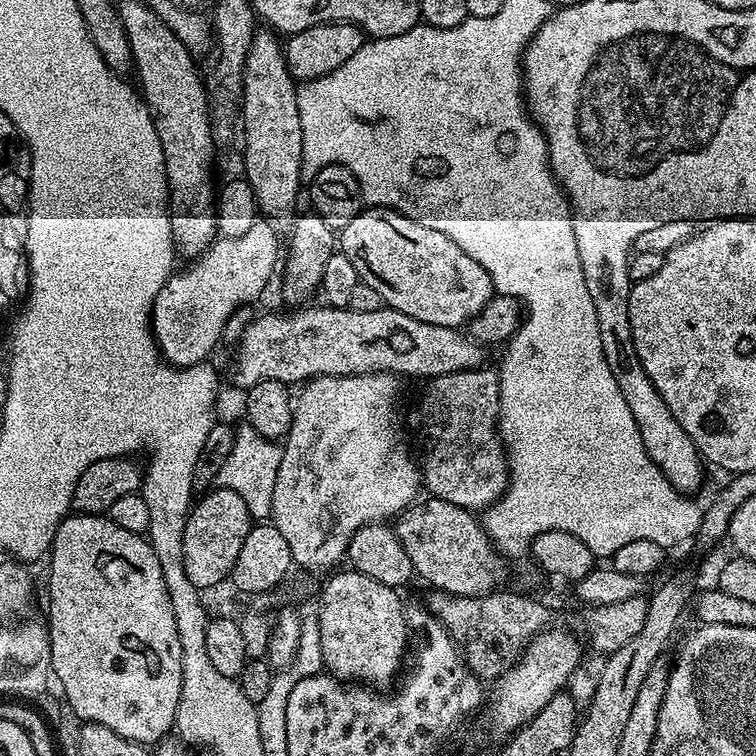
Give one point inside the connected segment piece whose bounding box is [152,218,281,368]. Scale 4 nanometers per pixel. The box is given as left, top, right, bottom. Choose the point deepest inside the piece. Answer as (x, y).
(188, 318)

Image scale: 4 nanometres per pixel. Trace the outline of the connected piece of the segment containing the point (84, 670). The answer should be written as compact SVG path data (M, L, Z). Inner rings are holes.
M69 514L64 517L64 521L58 526L55 538L52 539L50 549L50 557L52 561L48 564L48 620L46 619L46 627L48 630L48 641L50 642L50 658L52 659L51 675L60 683L60 688L64 691L64 700L71 709L71 712L81 721L90 724L101 724L110 730L114 730L114 734L122 734L122 738L133 740L145 746L155 745L164 739L173 731L176 722L176 711L178 710L178 698L182 694L182 642L178 642L178 626L174 623L174 606L170 606L170 594L166 590L166 581L162 578L162 566L158 562L158 554L154 554L152 545L148 543L144 536L134 534L130 530L122 530L122 526L118 526L114 521L109 520L107 515L86 516L83 514Z

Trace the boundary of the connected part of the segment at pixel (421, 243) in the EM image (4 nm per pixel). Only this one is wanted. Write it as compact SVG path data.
M365 207L357 216L350 218L346 227L339 229L338 248L347 254L350 262L354 262L354 270L358 270L360 280L382 294L387 307L410 314L410 318L418 318L418 322L460 328L478 315L494 294L490 274L486 274L482 265L474 262L462 246L446 238L442 230L430 230L430 226L422 226L422 222L414 222L414 218L406 218L394 208Z

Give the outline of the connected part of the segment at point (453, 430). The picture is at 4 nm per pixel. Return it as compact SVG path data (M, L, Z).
M481 366L427 381L428 389L420 400L420 424L424 427L422 484L433 497L445 500L476 514L503 496L508 488L508 454L500 438L500 374L495 367Z

